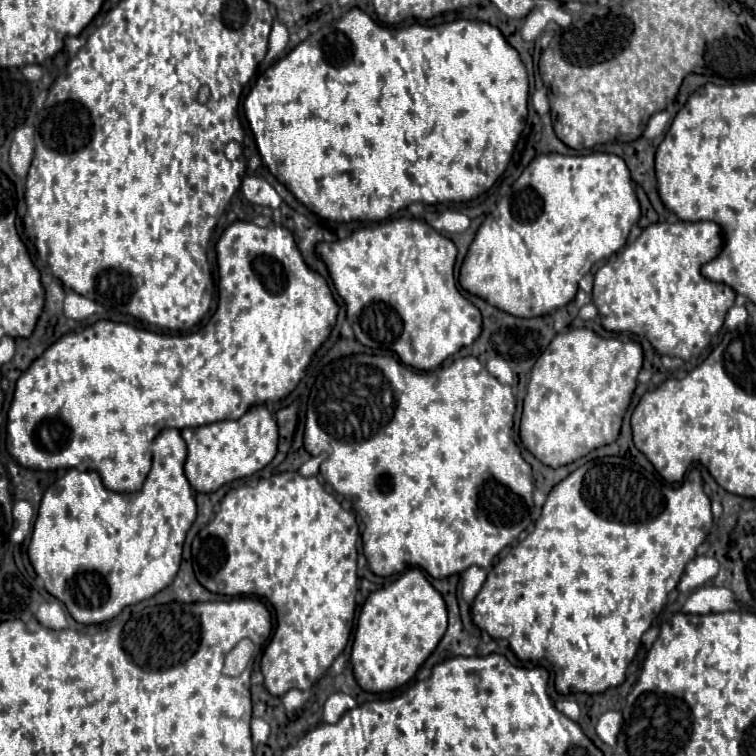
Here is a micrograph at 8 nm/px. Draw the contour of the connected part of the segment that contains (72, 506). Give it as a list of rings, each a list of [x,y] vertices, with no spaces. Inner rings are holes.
[[[165,429],[153,441],[153,467],[141,491],[109,491],[95,471],[79,469],[69,469],[65,477],[45,491],[29,543],[29,561],[35,573],[43,579],[45,589],[65,603],[67,611],[77,623],[107,623],[125,607],[149,599],[173,583],[181,563],[185,535],[197,513],[195,495],[183,471],[185,457],[187,445],[181,433],[177,429]]]

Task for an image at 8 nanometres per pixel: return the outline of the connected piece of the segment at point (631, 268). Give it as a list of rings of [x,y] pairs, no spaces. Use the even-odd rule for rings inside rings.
[[[713,221],[655,223],[643,229],[643,233],[617,255],[613,265],[611,261],[607,261],[595,273],[593,303],[599,309],[603,329],[613,333],[627,331],[645,337],[661,355],[681,357],[685,361],[697,357],[709,345],[711,337],[723,327],[725,315],[735,303],[733,289],[729,289],[727,285],[713,283],[701,275],[703,263],[715,259],[721,253],[721,247],[723,247],[721,227]]]

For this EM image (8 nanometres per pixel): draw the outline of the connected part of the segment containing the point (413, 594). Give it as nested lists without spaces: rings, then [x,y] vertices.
[[[409,569],[389,587],[371,593],[361,607],[351,651],[351,667],[367,693],[389,693],[413,679],[447,631],[445,601],[419,569]]]

